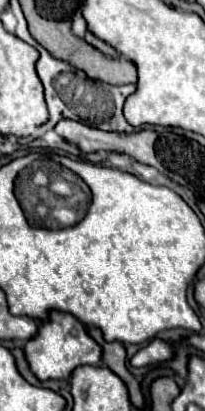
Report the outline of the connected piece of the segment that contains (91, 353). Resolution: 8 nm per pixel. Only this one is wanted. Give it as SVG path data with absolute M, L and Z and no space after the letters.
M50 310L46 320L40 320L36 336L32 336L24 346L24 356L28 360L30 370L36 374L40 382L44 380L68 380L72 370L82 364L98 366L102 360L102 350L98 344L86 334L86 328L82 322L78 322L72 314Z

